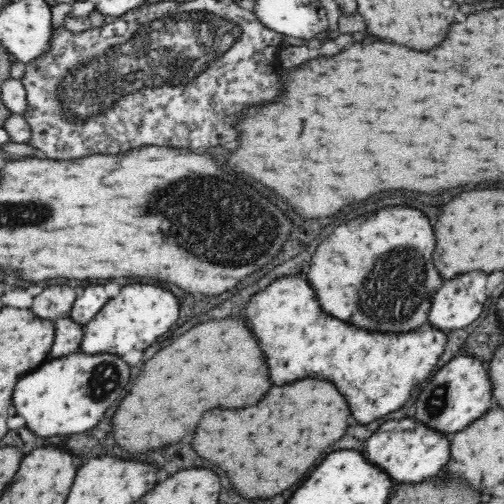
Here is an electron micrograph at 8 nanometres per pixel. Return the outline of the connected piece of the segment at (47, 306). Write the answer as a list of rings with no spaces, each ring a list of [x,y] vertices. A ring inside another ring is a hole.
[[[48,286],[33,298],[32,310],[40,318],[60,318],[66,316],[76,300],[76,292],[70,286]]]

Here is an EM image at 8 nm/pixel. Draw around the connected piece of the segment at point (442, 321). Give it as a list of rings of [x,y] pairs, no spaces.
[[[468,272],[468,274],[460,274],[456,278],[452,278],[452,280],[446,280],[444,288],[440,292],[436,292],[436,296],[432,300],[428,322],[447,333],[472,324],[482,314],[484,302],[488,298],[486,284],[488,284],[488,274],[484,274],[484,272]]]

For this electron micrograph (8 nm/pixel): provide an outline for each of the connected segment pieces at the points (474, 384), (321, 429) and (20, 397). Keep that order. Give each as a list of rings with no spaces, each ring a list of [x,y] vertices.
[[[457,354],[452,357],[434,374],[432,380],[428,382],[428,386],[421,390],[420,396],[417,398],[418,402],[415,402],[414,410],[411,412],[413,417],[440,432],[450,435],[452,432],[460,432],[465,426],[468,426],[472,421],[478,420],[482,414],[494,406],[493,384],[487,369],[488,366],[484,364],[483,359],[477,356]]]
[[[306,378],[288,386],[272,386],[258,404],[242,410],[208,410],[196,428],[194,450],[198,456],[218,464],[242,496],[272,498],[296,484],[304,470],[310,470],[318,456],[322,456],[330,444],[338,442],[348,428],[322,424],[334,424],[332,420],[348,418],[348,402],[332,382]]]
[[[74,352],[64,358],[54,358],[42,364],[32,374],[24,376],[14,390],[14,408],[26,418],[28,428],[42,438],[80,434],[94,428],[104,412],[124,394],[130,382],[130,366],[116,354],[84,354]]]

